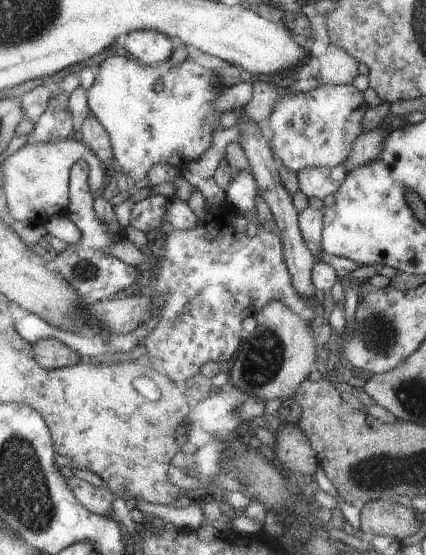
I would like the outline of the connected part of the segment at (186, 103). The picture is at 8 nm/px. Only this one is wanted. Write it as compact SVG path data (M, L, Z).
M117 55L107 58L98 68L95 83L86 90L88 108L107 130L114 158L131 177L146 176L150 167L159 163L170 164L181 170L212 146L212 135L218 128L221 114L213 110L213 104L224 88L215 70L186 61L181 65L165 62L148 66L135 58Z

